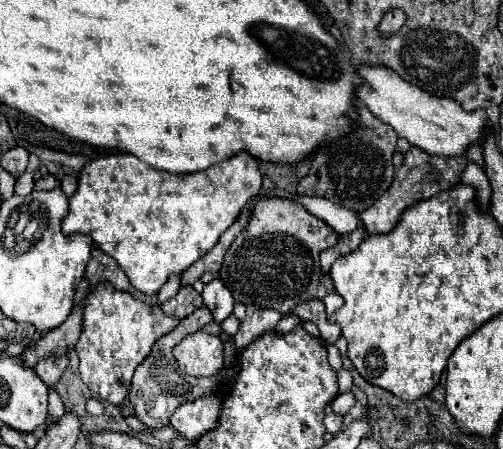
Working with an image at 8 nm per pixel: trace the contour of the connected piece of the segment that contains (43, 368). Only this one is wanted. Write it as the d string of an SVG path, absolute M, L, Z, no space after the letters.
M48 357L48 359L42 359L34 371L36 375L48 385L48 387L54 387L58 383L58 379L62 377L64 369L68 365L68 359L66 357Z

